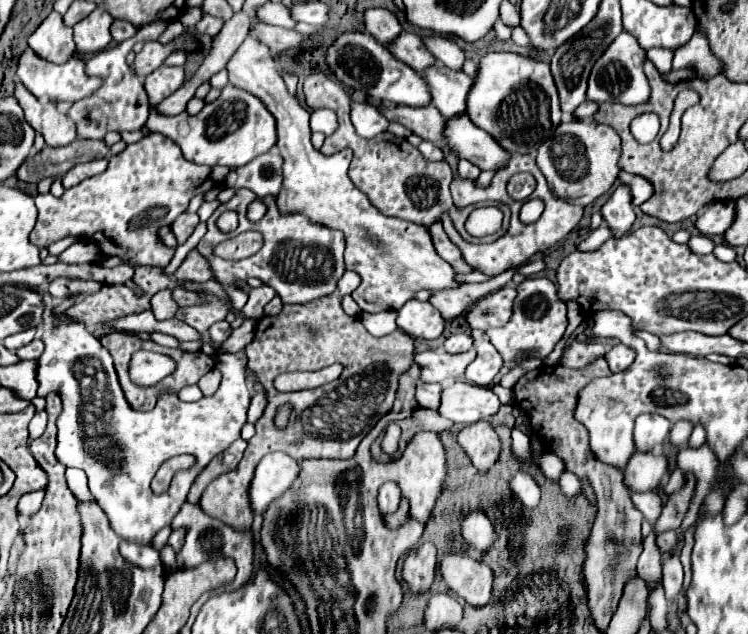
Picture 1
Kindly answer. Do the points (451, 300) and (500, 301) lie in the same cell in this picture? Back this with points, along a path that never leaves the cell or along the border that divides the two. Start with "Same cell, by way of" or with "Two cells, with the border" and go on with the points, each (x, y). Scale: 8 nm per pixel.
Two cells, with the border (464, 319), (469, 313), (469, 309), (476, 302), (501, 288), (511, 285)

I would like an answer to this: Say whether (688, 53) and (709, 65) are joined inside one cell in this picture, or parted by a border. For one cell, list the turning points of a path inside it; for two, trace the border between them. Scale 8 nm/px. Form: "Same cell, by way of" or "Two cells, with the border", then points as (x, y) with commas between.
Same cell, by way of (699, 55)

